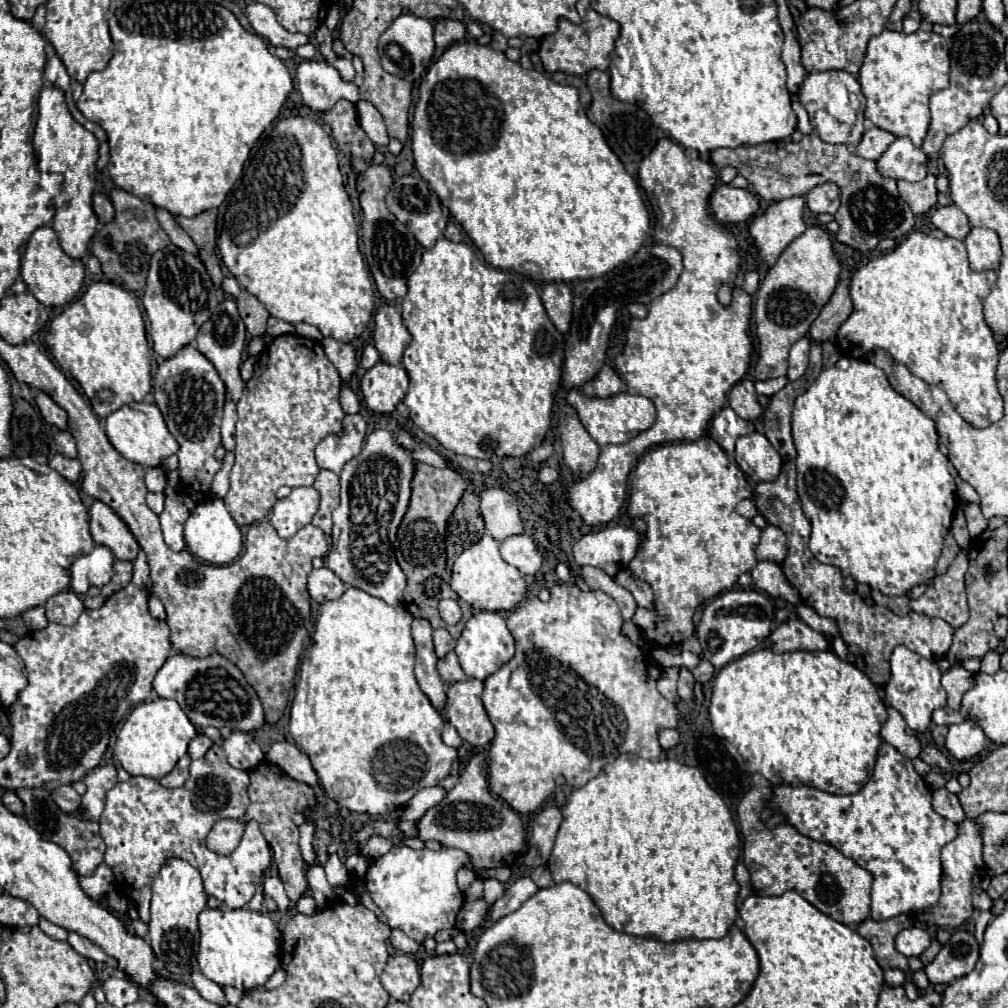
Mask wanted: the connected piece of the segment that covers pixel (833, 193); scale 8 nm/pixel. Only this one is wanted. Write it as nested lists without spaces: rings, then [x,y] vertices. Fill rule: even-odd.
[[[826,182],[826,184],[820,184],[816,188],[812,188],[806,196],[806,206],[814,212],[814,214],[822,214],[822,212],[828,212],[828,214],[834,214],[840,206],[840,190],[836,184],[832,182]]]

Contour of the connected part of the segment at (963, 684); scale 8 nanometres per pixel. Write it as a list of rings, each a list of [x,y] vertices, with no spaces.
[[[954,664],[948,672],[942,674],[942,686],[947,693],[947,707],[959,709],[966,690],[974,686],[974,678],[962,664]]]

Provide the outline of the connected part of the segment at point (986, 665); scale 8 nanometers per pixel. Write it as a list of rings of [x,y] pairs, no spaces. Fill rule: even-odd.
[[[990,650],[984,658],[982,658],[982,672],[986,672],[986,674],[994,674],[996,670],[1000,668],[1000,654],[998,652],[994,652],[994,650]]]

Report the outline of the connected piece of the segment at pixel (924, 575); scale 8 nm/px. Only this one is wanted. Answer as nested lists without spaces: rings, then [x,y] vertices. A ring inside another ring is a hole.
[[[840,358],[834,366],[824,368],[818,374],[818,378],[810,384],[810,388],[794,400],[792,438],[794,438],[796,452],[798,452],[798,456],[796,456],[798,496],[800,496],[800,502],[802,502],[802,510],[804,510],[806,518],[812,524],[812,534],[810,534],[808,548],[810,548],[810,552],[814,554],[814,558],[818,562],[838,566],[844,576],[852,576],[856,582],[878,588],[886,596],[902,596],[910,588],[918,586],[918,584],[924,584],[926,580],[936,576],[934,566],[936,566],[936,560],[940,558],[944,536],[950,530],[950,522],[952,522],[954,508],[956,508],[956,502],[958,502],[956,500],[956,482],[954,482],[952,474],[948,472],[948,458],[938,448],[938,434],[936,434],[934,420],[930,416],[926,416],[908,398],[898,394],[890,386],[884,370],[880,370],[878,366],[874,366],[866,360],[854,360],[854,358]]]

